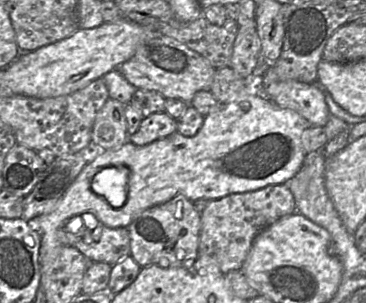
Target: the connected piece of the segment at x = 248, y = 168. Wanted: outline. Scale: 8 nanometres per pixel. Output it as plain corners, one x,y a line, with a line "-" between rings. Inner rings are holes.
249,79
248,87
239,92
237,99
230,103
219,104
216,110
204,117
202,127
192,137
185,137
175,132
145,146
137,146
127,141
117,150
101,150
69,186
57,207
38,217
34,222
36,231
41,235
40,266
48,260
54,260
60,249
67,245
65,226
74,216
91,214
100,224
108,228
127,228
144,210
166,203
178,195
192,202
199,199
211,201
234,193
286,183
297,173
307,156
302,143
302,134
309,126
307,120
298,112
279,107
262,93
255,91
253,81
-
107,167
119,168
121,172
127,174
127,197
125,198
124,195
120,207
111,206
106,199
96,195
91,189
92,178

